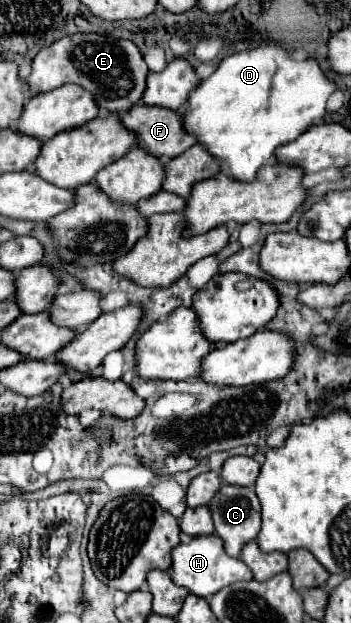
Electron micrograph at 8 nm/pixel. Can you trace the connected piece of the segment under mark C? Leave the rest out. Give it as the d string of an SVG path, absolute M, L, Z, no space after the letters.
M224 483L214 495L214 499L208 503L208 509L214 519L214 533L224 541L224 551L230 557L238 557L242 545L254 541L260 531L260 503L254 489Z

